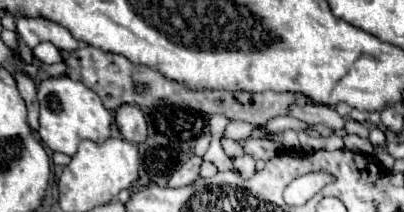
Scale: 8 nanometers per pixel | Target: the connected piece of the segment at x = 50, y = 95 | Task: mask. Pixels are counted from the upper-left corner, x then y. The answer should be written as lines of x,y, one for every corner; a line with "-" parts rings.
68,76
46,78
38,86
38,102
40,102
40,138
54,150
68,156
74,156
80,140
104,142
110,138
112,114
104,108
98,94
86,88
82,82
72,80

